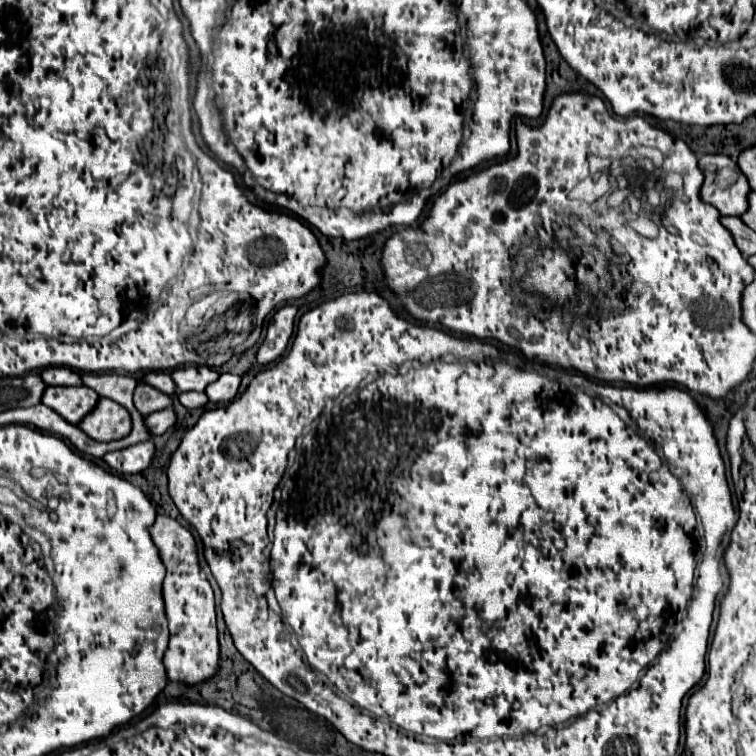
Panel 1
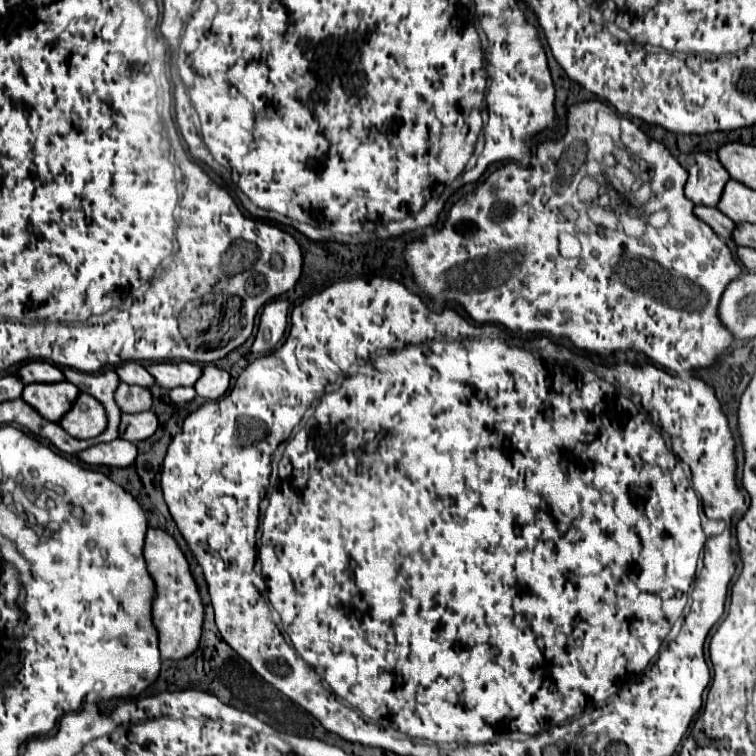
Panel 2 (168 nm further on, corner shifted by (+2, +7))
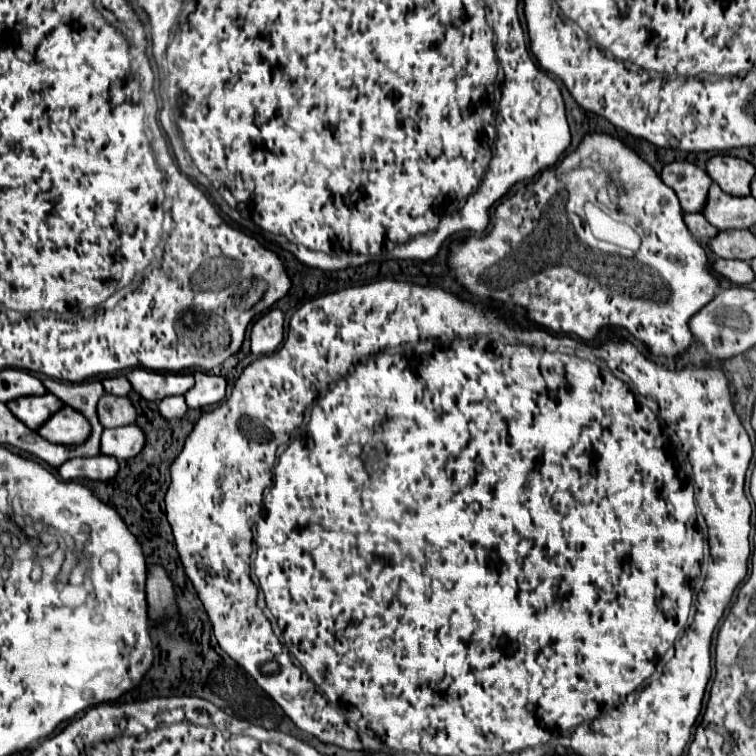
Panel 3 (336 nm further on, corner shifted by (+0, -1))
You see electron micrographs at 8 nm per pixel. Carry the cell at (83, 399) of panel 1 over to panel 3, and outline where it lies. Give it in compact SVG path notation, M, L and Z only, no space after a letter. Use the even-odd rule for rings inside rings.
M46 393L46 395L40 395L40 397L12 399L10 403L6 403L6 407L26 427L38 429L50 415L54 415L54 411L58 411L58 407L62 407L62 403L58 403L58 399L54 399L54 395Z

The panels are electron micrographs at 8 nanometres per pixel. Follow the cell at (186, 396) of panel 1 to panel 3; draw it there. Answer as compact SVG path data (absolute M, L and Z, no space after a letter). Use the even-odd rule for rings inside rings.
M174 395L174 397L166 397L162 401L158 401L158 413L166 419L166 421L172 421L172 419L182 419L186 415L186 401L182 395Z

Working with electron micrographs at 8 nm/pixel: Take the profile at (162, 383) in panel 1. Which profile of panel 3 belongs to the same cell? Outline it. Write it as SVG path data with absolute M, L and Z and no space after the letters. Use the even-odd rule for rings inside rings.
M124 375L106 377L106 379L102 379L102 385L104 385L104 391L112 393L112 395L126 395L132 391L132 387L130 387L130 383L126 383Z

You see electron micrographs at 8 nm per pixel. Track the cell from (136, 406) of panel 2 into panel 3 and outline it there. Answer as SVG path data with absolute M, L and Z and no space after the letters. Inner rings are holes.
M102 395L96 411L98 411L98 419L104 429L132 425L136 421L136 409L132 407L128 397Z

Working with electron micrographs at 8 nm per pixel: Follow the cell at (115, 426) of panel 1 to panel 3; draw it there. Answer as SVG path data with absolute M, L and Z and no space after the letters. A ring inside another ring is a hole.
M62 407L36 431L50 443L76 445L86 441L86 435L90 435L90 425L72 407Z

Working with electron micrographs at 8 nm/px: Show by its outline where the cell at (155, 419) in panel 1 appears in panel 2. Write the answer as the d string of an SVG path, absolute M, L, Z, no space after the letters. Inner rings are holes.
M152 409L140 415L124 413L124 423L120 423L120 437L136 443L152 437L156 429L158 429L158 415Z

